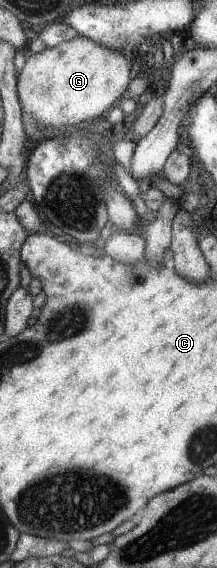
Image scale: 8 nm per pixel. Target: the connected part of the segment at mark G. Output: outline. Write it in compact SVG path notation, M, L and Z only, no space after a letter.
M84 36L74 37L56 47L47 47L39 53L28 53L28 58L21 72L17 75L17 92L22 106L22 113L32 115L41 127L74 128L85 121L91 122L105 116L122 99L132 75L132 60L120 51L114 51L104 45L98 45Z

